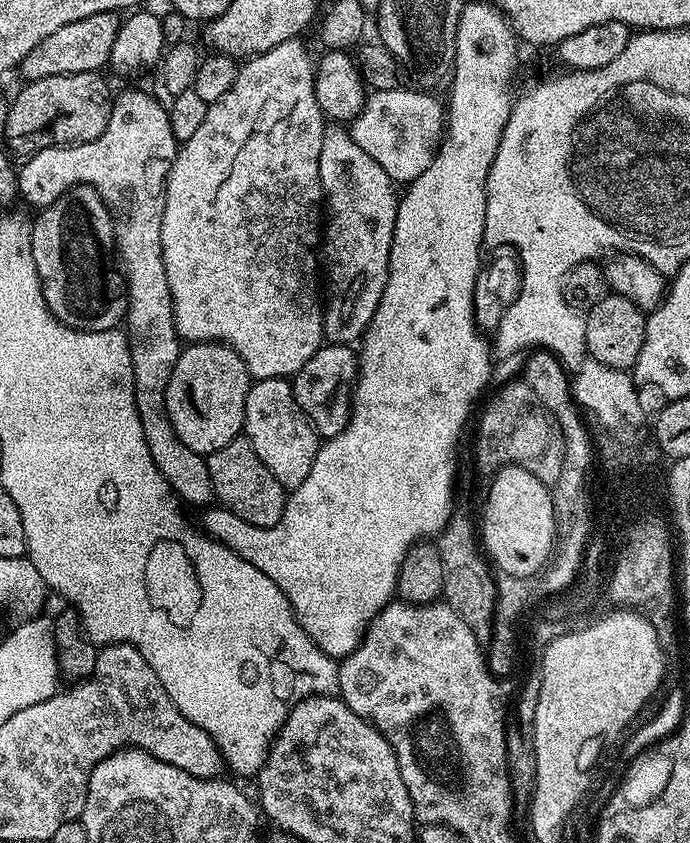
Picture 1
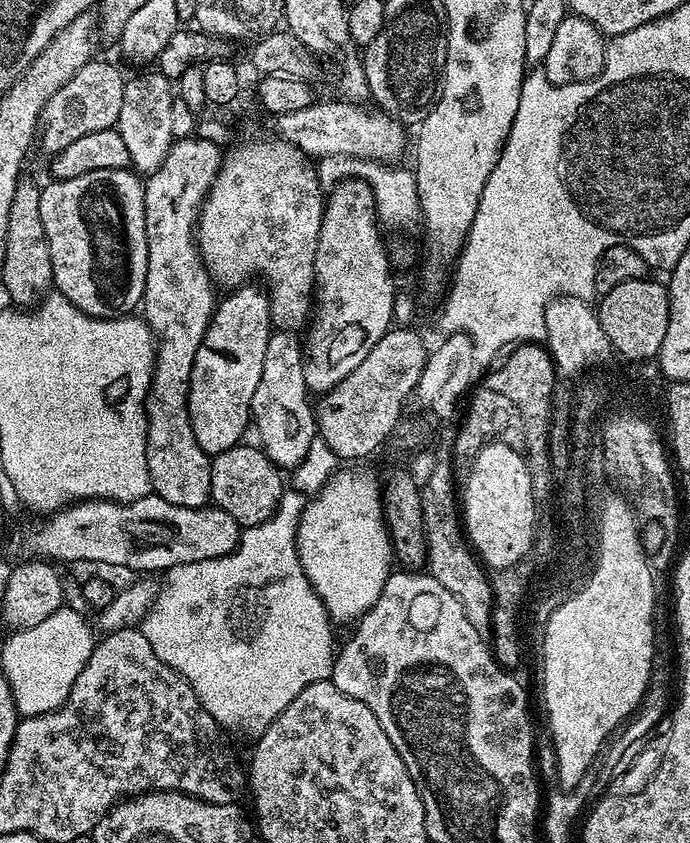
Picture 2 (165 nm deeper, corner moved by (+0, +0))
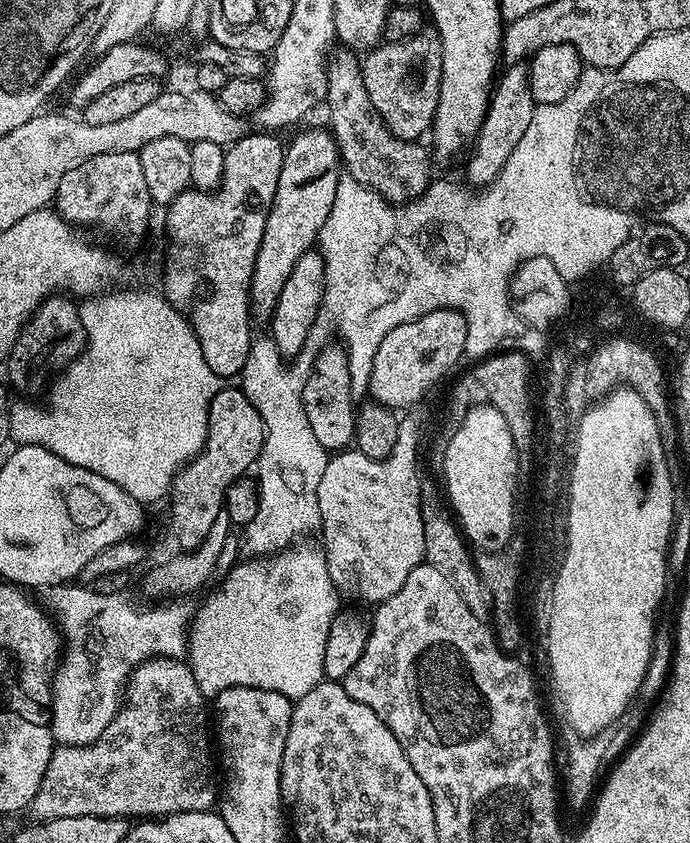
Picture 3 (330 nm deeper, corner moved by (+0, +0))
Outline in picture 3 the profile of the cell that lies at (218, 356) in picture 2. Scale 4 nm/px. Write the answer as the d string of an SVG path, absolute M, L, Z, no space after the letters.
M327 127L324 128L308 128L305 132L300 132L292 141L287 141L284 149L284 161L282 162L282 174L278 174L278 190L274 190L274 202L270 206L270 214L266 218L266 230L262 230L262 244L258 246L258 258L254 258L254 266L252 267L251 280L248 283L248 299L250 301L250 312L253 317L264 316L271 317L276 303L278 302L278 294L282 294L282 286L286 286L286 278L290 278L290 270L294 270L294 266L298 262L298 258L302 258L302 254L306 254L317 243L322 228L322 222L326 220L326 214L330 214L330 206L334 204L334 194L338 188L338 182L342 175L342 161L340 152L336 148L336 139L332 136L331 131Z

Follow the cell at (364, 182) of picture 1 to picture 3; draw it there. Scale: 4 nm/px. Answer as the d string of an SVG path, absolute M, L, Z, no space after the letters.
M343 347L324 348L315 353L308 381L302 390L302 406L306 410L306 422L314 430L314 438L323 448L344 450L356 435L356 408L352 404L354 385L348 369L348 355Z

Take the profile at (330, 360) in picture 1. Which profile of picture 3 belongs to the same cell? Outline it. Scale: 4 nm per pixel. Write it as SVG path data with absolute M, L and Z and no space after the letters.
M453 308L434 310L414 322L406 322L402 326L394 326L386 338L382 338L382 346L374 354L374 370L366 385L371 399L377 404L385 404L393 410L408 410L411 404L416 404L459 360L465 359L464 346L466 340L466 322L464 315L455 312Z

